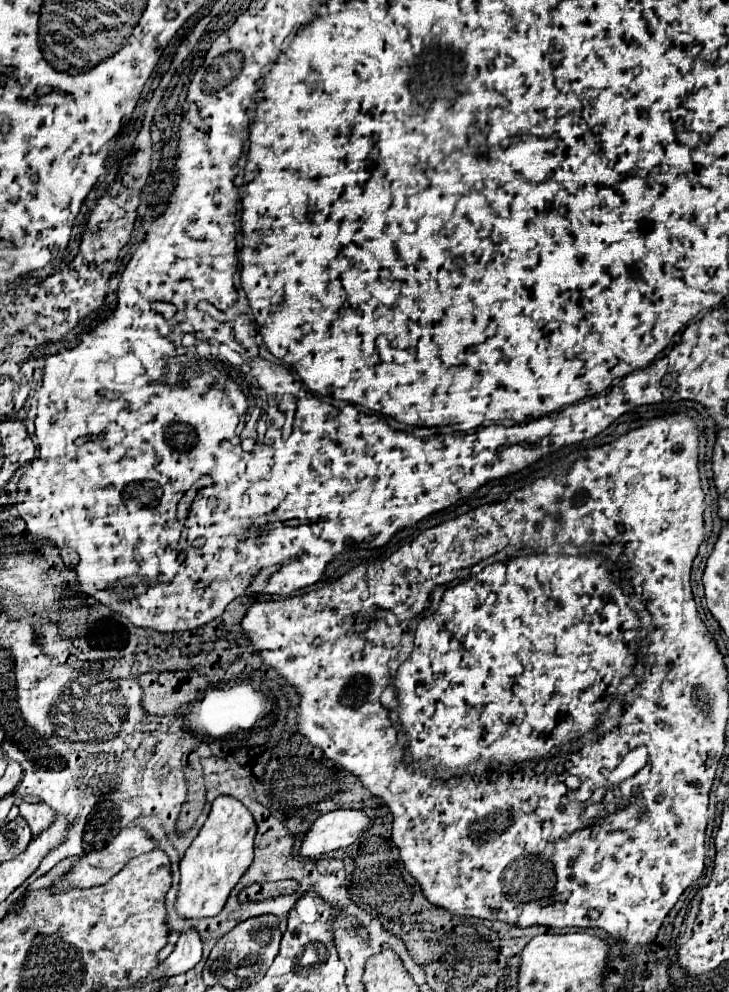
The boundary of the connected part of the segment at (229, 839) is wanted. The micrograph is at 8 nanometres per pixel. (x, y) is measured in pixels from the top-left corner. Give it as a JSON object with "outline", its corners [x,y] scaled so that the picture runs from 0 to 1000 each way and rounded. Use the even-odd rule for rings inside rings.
{"outline":[[[299,802],[291,808],[291,817],[247,867],[247,893],[241,903],[241,919],[252,927],[274,927],[296,923],[316,903],[316,897],[326,891],[348,865],[348,841],[351,831],[337,813],[318,802]]]}

